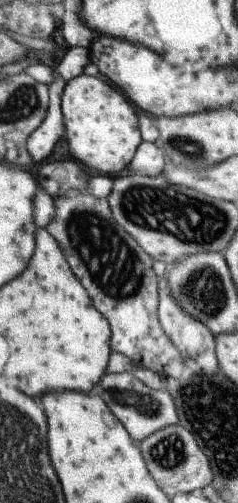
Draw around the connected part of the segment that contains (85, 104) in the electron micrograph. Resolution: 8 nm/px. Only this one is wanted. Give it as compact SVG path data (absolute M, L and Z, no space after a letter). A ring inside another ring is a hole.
M79 74L66 82L60 97L60 113L63 116L64 137L73 160L83 163L85 169L101 171L107 175L119 175L126 172L129 162L133 159L137 146L142 142L137 116L130 102L123 93L113 89L102 77Z

